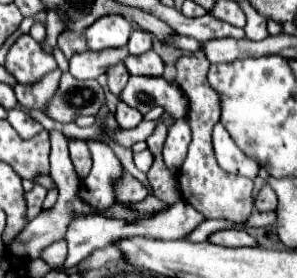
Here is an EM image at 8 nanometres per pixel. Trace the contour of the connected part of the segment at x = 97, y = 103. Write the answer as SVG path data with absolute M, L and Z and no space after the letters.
M62 73L60 85L44 113L58 123L70 123L80 115L96 115L102 105L104 89L98 81L78 81L70 73Z

